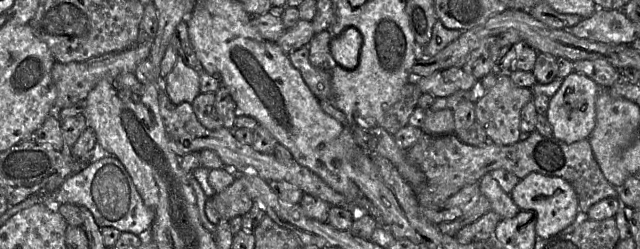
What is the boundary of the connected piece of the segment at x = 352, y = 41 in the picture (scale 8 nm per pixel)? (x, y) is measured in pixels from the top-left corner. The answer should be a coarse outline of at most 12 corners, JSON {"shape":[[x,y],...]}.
{"shape":[[354,27],[330,42],[331,55],[345,69],[359,64],[363,38]]}

